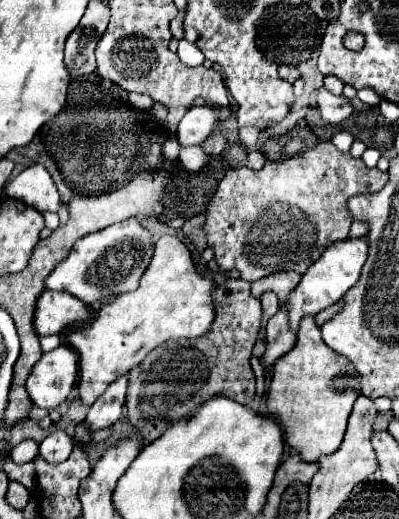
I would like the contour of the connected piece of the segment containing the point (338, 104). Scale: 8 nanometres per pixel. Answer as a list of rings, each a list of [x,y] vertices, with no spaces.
[[[321,87],[317,91],[317,111],[325,123],[337,125],[353,113],[353,107],[343,95],[333,95],[325,87]]]

